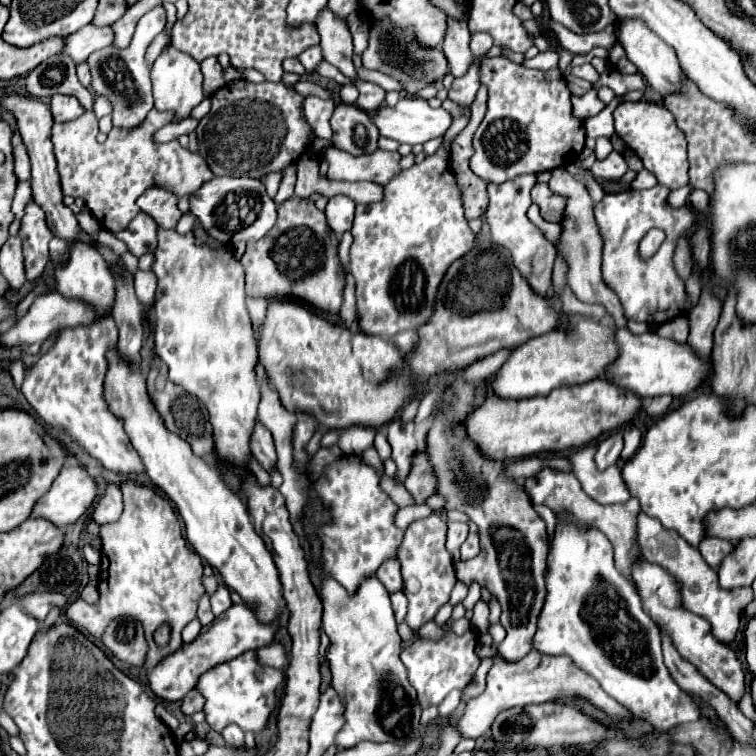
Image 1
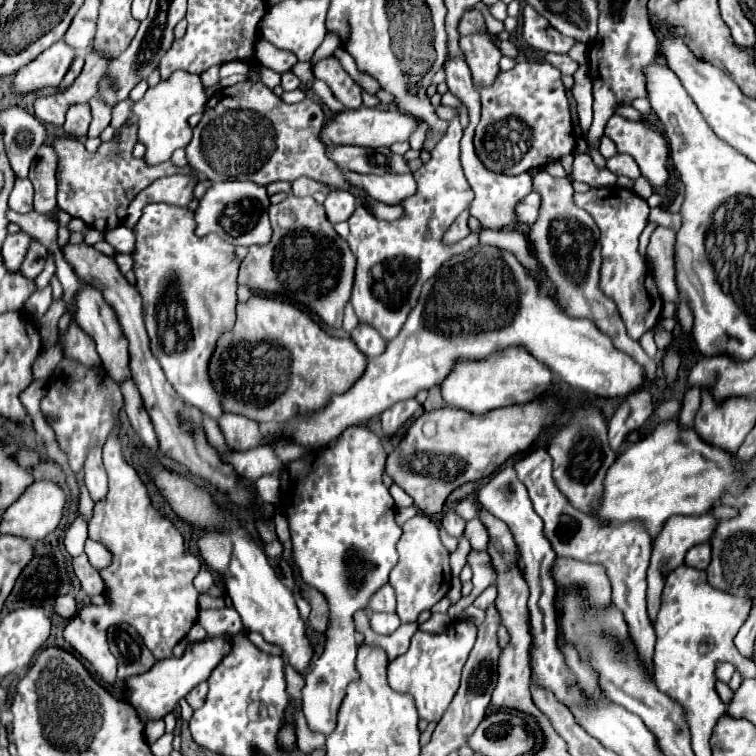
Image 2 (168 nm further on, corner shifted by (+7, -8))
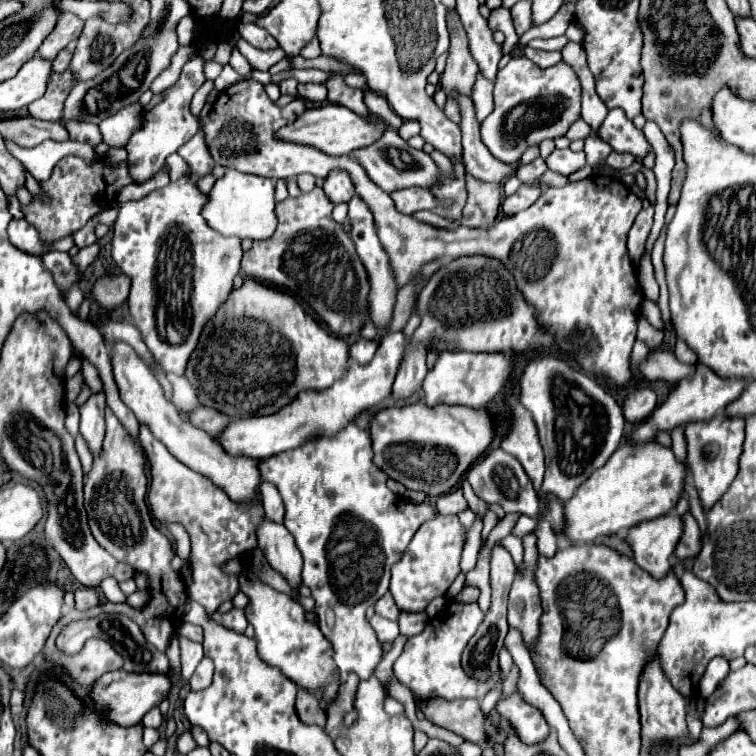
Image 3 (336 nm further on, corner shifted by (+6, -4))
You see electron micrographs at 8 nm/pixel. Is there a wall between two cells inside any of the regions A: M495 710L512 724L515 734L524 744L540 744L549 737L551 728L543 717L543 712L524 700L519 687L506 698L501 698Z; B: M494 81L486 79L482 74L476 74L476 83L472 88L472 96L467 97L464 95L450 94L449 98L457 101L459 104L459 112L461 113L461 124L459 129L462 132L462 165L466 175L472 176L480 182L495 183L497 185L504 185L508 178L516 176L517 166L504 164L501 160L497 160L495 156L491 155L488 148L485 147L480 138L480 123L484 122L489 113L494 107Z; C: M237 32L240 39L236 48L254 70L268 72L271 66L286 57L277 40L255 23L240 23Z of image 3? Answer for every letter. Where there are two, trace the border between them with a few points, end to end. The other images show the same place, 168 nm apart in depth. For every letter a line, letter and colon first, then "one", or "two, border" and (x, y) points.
A: one
B: two, border (469, 97), (472, 99), (473, 110), (479, 123)
C: two, border (240, 38), (242, 37), (259, 49), (279, 48)

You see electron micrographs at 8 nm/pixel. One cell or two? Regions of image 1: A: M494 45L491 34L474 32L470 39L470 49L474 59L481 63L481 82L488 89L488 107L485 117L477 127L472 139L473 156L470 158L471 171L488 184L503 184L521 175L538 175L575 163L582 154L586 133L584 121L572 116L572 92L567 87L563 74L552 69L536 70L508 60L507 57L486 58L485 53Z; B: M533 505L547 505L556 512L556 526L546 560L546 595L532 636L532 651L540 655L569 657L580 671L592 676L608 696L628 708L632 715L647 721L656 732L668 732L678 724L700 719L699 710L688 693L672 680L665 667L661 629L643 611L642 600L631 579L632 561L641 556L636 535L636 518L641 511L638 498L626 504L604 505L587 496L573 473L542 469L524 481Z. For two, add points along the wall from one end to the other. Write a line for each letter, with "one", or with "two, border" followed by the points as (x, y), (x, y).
A: one
B: two, border (556, 513), (562, 508), (579, 522), (596, 527), (610, 542), (616, 567), (630, 579)

